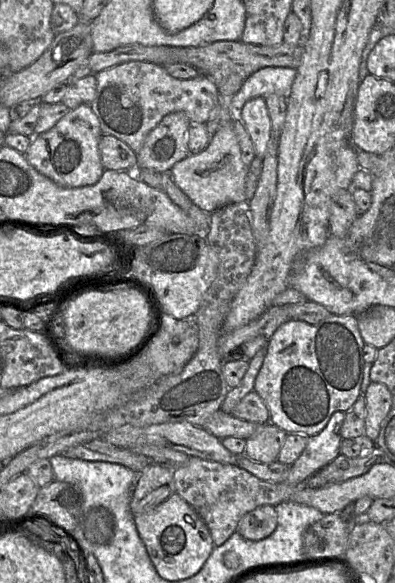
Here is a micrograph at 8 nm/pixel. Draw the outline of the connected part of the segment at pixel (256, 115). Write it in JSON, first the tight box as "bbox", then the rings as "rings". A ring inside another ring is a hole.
{"bbox":[239,97,272,158],"rings":[[[255,97],[248,100],[239,114],[239,119],[250,135],[255,156],[263,158],[272,137],[271,119],[265,98]]]}

